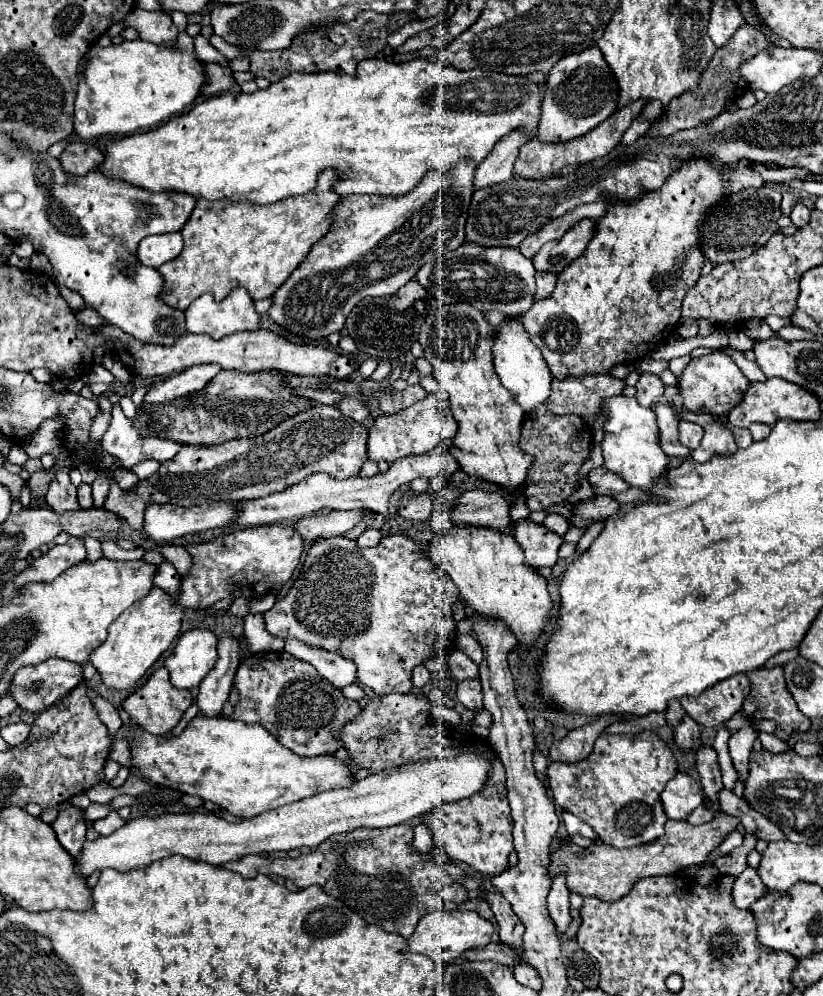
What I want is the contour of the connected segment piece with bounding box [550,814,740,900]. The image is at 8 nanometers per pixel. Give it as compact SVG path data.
M718 814L716 820L692 826L686 820L668 820L664 828L664 836L654 840L652 844L644 844L640 848L612 848L608 844L596 842L588 848L580 848L576 844L564 844L560 850L552 852L550 864L550 878L558 874L566 874L566 884L570 892L580 896L602 896L602 900L618 900L622 898L638 880L648 876L662 876L662 874L676 874L678 870L706 862L708 854L718 848L730 832L734 832L740 824L740 818Z

